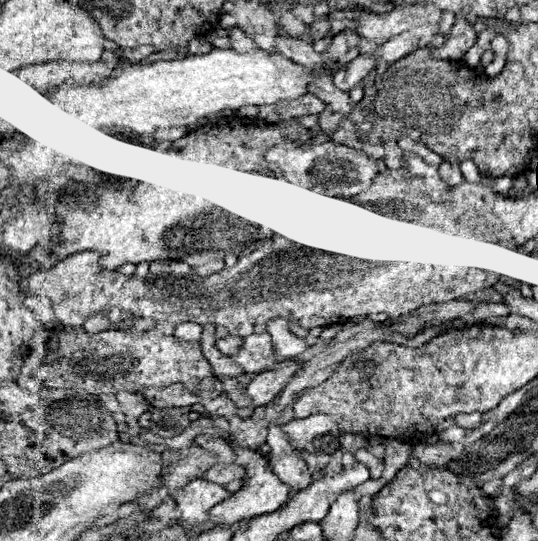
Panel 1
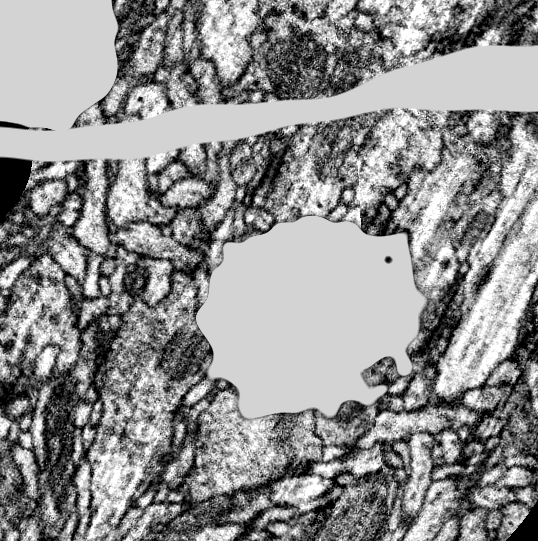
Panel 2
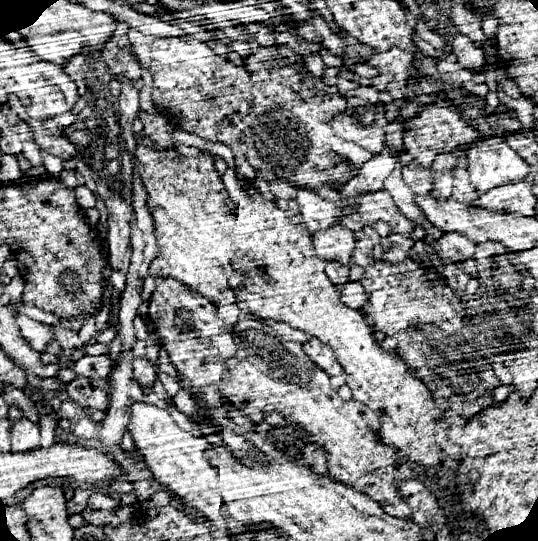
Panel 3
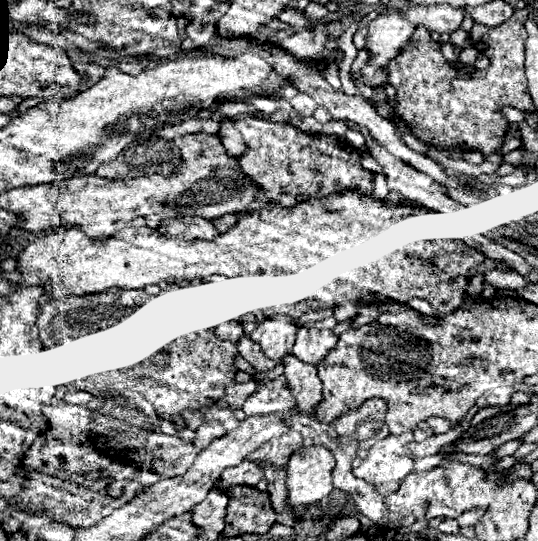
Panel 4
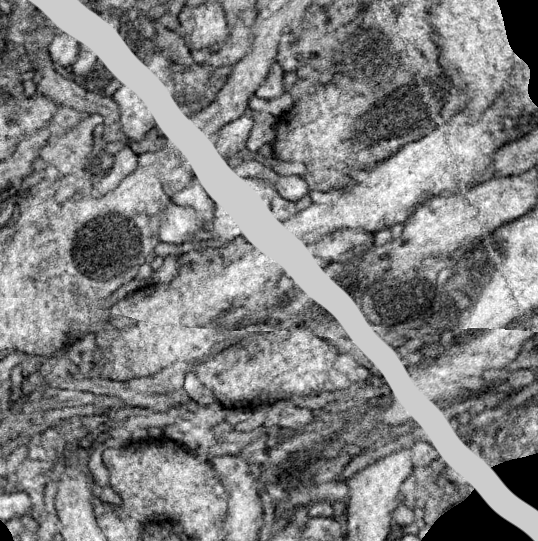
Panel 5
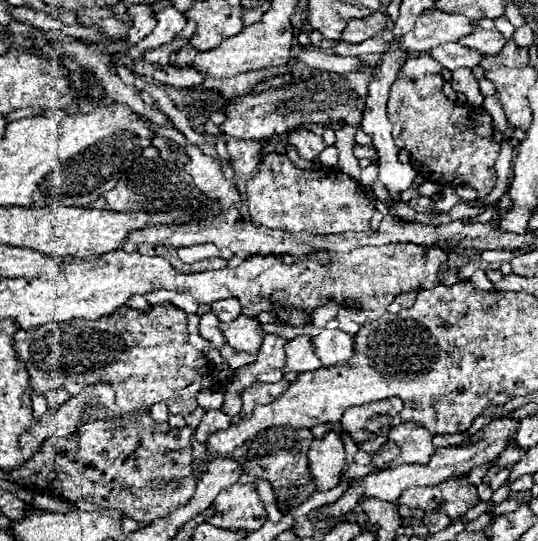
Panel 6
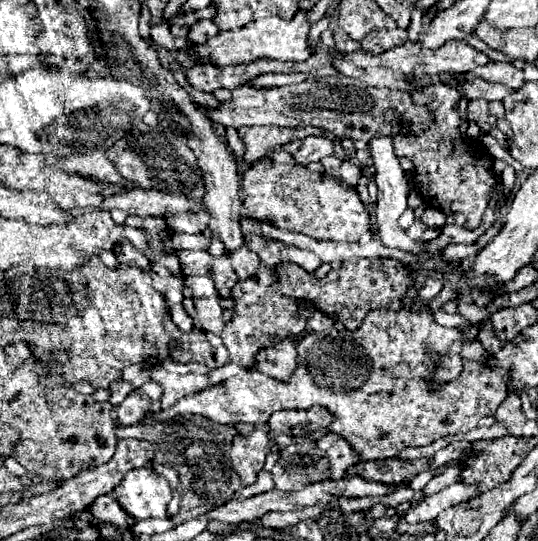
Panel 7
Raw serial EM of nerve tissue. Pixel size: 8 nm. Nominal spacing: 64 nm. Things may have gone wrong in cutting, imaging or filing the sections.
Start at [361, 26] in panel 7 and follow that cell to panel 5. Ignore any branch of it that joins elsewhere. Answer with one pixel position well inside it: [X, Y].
[319, 531]

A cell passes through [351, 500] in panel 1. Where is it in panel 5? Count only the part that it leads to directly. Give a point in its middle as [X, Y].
[70, 151]

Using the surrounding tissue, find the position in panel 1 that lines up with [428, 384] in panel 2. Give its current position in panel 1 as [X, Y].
[294, 101]

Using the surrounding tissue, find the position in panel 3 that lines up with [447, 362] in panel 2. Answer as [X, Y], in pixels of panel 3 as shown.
[160, 414]

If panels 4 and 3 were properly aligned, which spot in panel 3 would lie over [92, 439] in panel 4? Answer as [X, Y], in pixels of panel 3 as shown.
[528, 334]

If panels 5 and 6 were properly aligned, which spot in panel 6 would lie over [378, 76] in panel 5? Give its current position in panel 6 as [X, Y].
[91, 391]

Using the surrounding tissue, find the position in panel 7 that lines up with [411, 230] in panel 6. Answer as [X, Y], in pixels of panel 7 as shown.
[397, 248]

